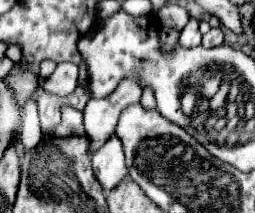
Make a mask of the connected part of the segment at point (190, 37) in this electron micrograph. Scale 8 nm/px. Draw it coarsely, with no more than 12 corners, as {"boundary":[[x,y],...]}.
{"boundary":[[190,17],[182,29],[180,47],[192,49],[202,41],[198,21]]}

